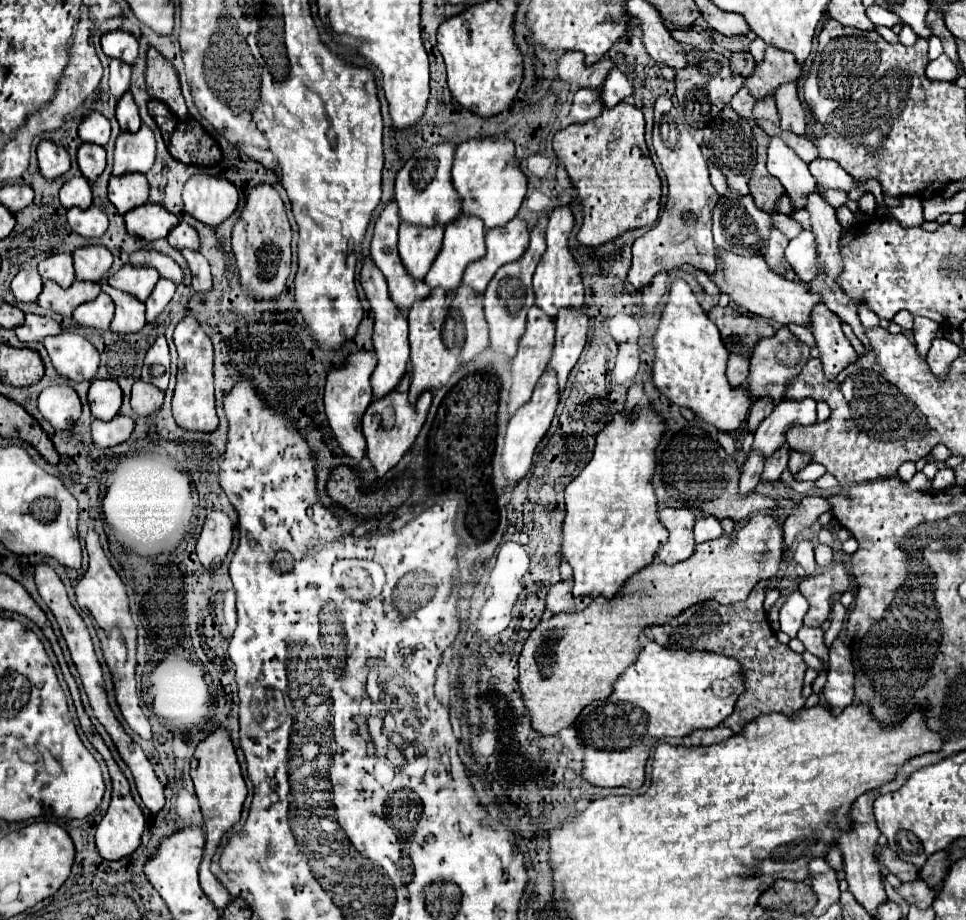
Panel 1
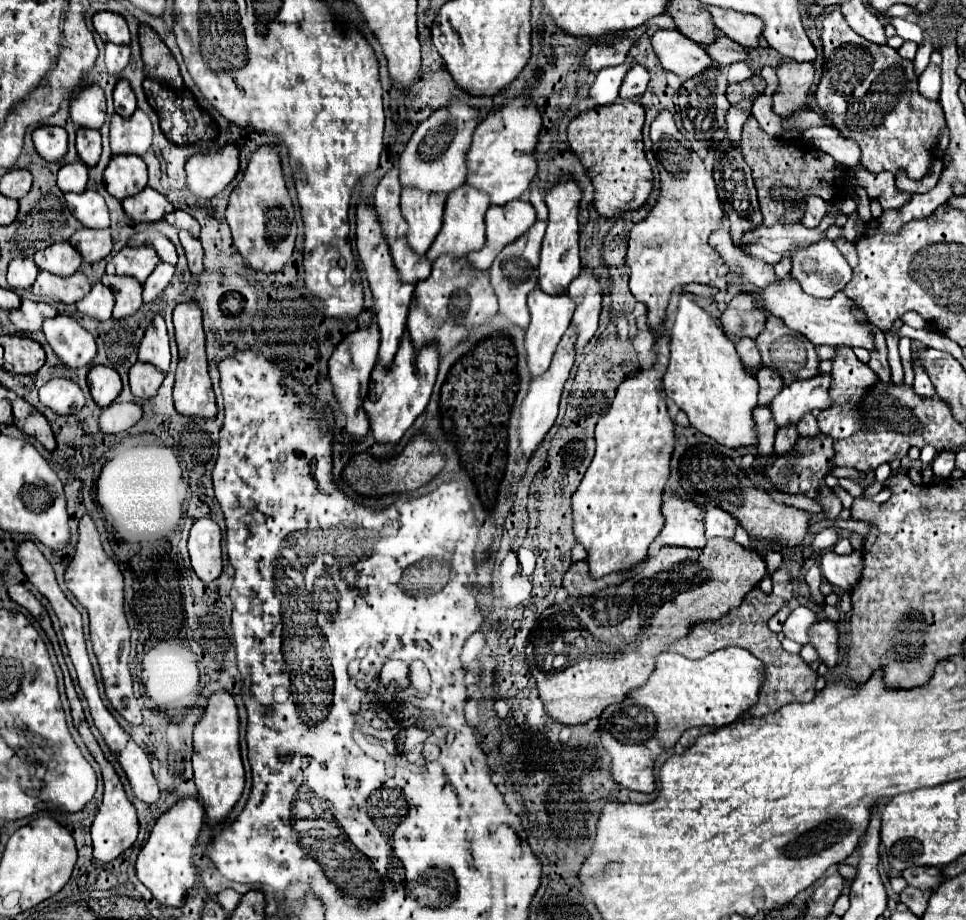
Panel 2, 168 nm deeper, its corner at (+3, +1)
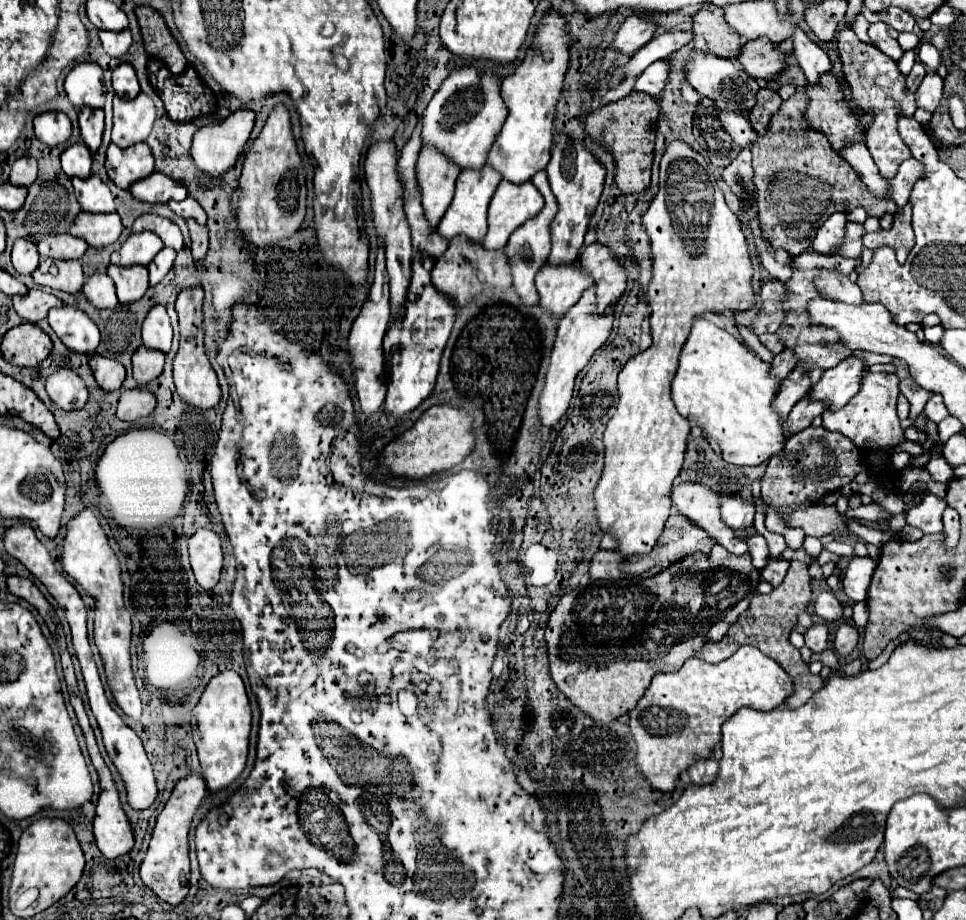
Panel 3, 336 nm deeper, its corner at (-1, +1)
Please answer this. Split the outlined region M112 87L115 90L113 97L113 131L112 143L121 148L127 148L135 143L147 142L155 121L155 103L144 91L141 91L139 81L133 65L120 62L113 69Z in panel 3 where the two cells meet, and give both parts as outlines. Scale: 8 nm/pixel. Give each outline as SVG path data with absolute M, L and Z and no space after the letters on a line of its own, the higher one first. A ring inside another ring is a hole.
M120 62L113 69L112 87L122 99L134 99L141 88L133 65Z
M144 91L134 99L113 97L112 143L127 148L135 143L147 142L155 121L155 103Z

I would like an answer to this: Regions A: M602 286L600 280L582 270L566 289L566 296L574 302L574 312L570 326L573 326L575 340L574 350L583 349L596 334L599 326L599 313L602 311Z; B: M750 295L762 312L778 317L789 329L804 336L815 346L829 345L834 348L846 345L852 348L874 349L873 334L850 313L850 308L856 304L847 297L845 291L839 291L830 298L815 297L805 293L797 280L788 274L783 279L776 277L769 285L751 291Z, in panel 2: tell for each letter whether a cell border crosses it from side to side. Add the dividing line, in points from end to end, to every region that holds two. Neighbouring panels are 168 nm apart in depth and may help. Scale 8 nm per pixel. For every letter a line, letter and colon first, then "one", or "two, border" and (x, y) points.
A: one
B: one

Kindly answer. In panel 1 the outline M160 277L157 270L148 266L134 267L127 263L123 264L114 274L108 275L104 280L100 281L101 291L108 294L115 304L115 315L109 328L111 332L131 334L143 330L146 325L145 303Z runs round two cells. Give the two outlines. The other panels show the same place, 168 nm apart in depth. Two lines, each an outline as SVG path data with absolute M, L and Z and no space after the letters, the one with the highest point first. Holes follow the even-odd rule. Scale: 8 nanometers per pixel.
M127 263L114 274L108 275L105 280L113 289L132 294L138 301L146 303L160 277L157 270L148 266L134 267Z
M104 279L100 281L101 291L108 294L115 304L114 319L110 323L111 332L131 334L143 330L146 325L145 303L138 301L132 294L113 289Z

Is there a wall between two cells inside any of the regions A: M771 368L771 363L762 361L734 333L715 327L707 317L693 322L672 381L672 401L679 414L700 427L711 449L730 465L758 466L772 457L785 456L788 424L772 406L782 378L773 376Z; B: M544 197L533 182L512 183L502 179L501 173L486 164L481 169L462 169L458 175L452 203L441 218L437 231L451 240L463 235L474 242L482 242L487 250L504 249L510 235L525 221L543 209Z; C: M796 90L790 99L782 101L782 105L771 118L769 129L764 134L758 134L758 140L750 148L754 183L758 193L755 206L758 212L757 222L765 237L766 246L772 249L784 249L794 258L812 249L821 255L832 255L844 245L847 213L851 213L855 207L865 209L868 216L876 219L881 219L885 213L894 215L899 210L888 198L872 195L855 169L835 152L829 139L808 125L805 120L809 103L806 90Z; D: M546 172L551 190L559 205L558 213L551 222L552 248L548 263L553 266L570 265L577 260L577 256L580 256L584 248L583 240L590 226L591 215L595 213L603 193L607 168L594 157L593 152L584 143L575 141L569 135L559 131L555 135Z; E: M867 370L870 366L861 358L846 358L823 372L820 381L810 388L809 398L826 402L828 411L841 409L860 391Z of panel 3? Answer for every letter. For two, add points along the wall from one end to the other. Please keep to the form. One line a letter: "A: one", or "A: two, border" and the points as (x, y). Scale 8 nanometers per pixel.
A: one
B: two, border (502, 179), (488, 202), (487, 230), (482, 241)
C: two, border (846, 214), (833, 213), (824, 221), (813, 238), (811, 243), (813, 248)
D: one
E: one

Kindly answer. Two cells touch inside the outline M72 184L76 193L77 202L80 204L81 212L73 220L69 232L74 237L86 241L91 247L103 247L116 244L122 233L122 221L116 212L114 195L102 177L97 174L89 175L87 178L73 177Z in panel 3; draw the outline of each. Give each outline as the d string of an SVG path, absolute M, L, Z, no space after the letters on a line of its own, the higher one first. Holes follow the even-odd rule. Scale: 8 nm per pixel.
M97 174L87 178L73 177L72 184L82 211L91 213L116 212L114 195L102 177Z
M81 211L69 232L74 237L79 237L86 241L91 247L103 247L116 244L122 233L122 221L117 212L111 213L91 213Z

